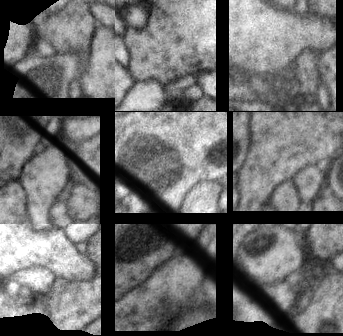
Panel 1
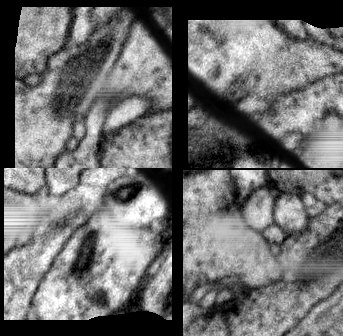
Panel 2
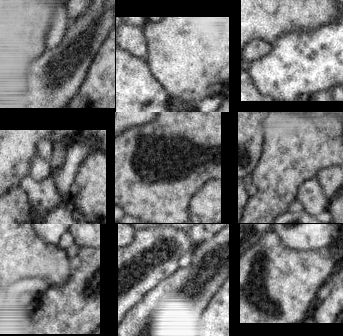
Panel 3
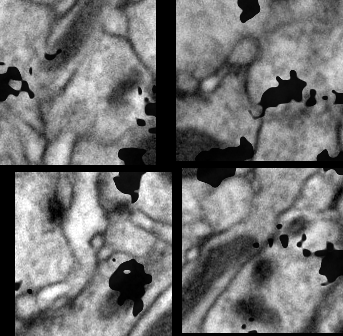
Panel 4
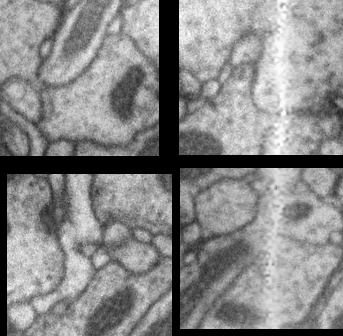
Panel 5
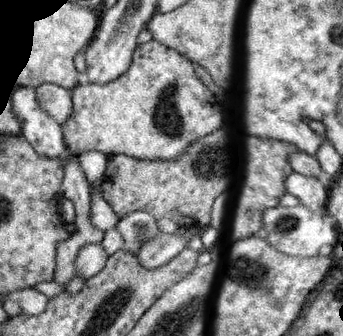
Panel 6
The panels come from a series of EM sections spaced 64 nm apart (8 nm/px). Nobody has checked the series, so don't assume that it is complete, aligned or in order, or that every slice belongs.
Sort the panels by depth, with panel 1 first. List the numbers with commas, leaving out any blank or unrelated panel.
1, 2, 3, 4, 5, 6

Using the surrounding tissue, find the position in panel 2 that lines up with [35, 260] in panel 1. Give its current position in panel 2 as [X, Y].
[229, 268]

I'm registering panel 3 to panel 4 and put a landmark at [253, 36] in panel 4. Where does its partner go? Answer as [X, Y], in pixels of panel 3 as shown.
[261, 31]

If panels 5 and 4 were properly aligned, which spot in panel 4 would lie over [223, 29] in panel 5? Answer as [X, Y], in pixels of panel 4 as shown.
[219, 27]

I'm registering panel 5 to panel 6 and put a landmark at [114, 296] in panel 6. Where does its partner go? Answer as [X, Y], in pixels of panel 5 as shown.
[109, 309]

